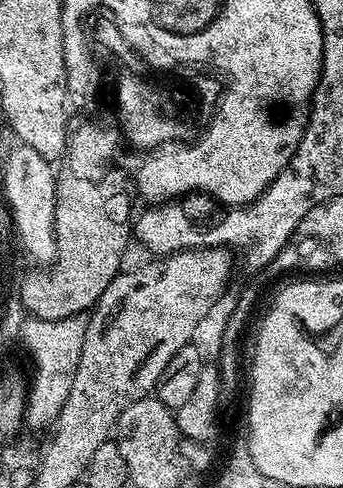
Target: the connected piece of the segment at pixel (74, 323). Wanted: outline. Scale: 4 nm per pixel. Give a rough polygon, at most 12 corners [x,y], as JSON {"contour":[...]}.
{"contour":[[86,314],[27,317],[26,422],[50,428],[69,401]]}

